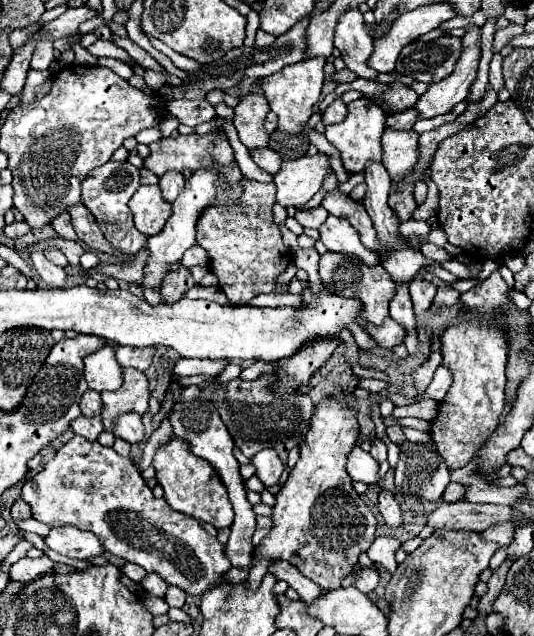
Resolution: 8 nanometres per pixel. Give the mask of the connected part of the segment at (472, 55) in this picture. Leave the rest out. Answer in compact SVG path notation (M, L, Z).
M474 24L466 26L466 34L460 38L462 54L454 66L454 72L448 78L432 84L420 96L420 100L416 104L420 118L434 118L438 114L446 114L468 96L470 86L476 80L478 62L480 62L480 54L482 54L480 36L482 36L480 26L474 26Z

